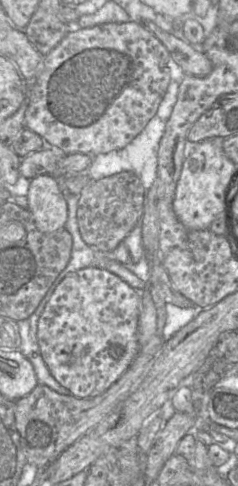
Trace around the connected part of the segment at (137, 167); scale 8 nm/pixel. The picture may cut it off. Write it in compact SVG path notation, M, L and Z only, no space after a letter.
M172 59L170 60L170 71L171 81L154 117L148 122L145 128L123 148L96 155L89 168L84 171L90 180L102 179L123 171L131 171L140 178L146 191L151 188L152 184L157 179L158 148L160 141L164 134L167 121L177 101L179 86L185 77L185 73Z

